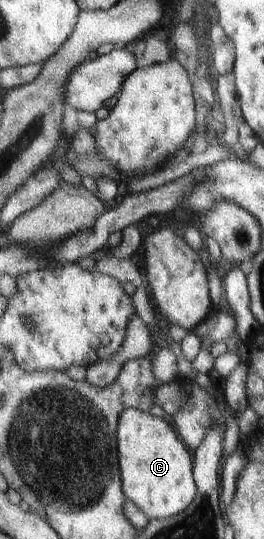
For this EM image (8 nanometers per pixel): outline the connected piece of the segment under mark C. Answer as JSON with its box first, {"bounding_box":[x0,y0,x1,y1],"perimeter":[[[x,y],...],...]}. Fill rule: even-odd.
{"bounding_box":[119,408,197,521],"perimeter":[[[127,408],[119,418],[120,476],[123,493],[147,516],[149,521],[170,519],[184,512],[194,502],[197,481],[194,472],[194,452],[178,432],[161,417],[142,409]]]}

